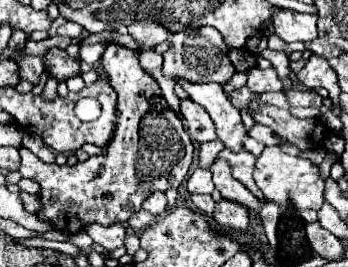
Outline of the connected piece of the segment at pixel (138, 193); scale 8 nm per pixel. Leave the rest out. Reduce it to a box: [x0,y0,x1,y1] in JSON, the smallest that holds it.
[20,43,194,235]

